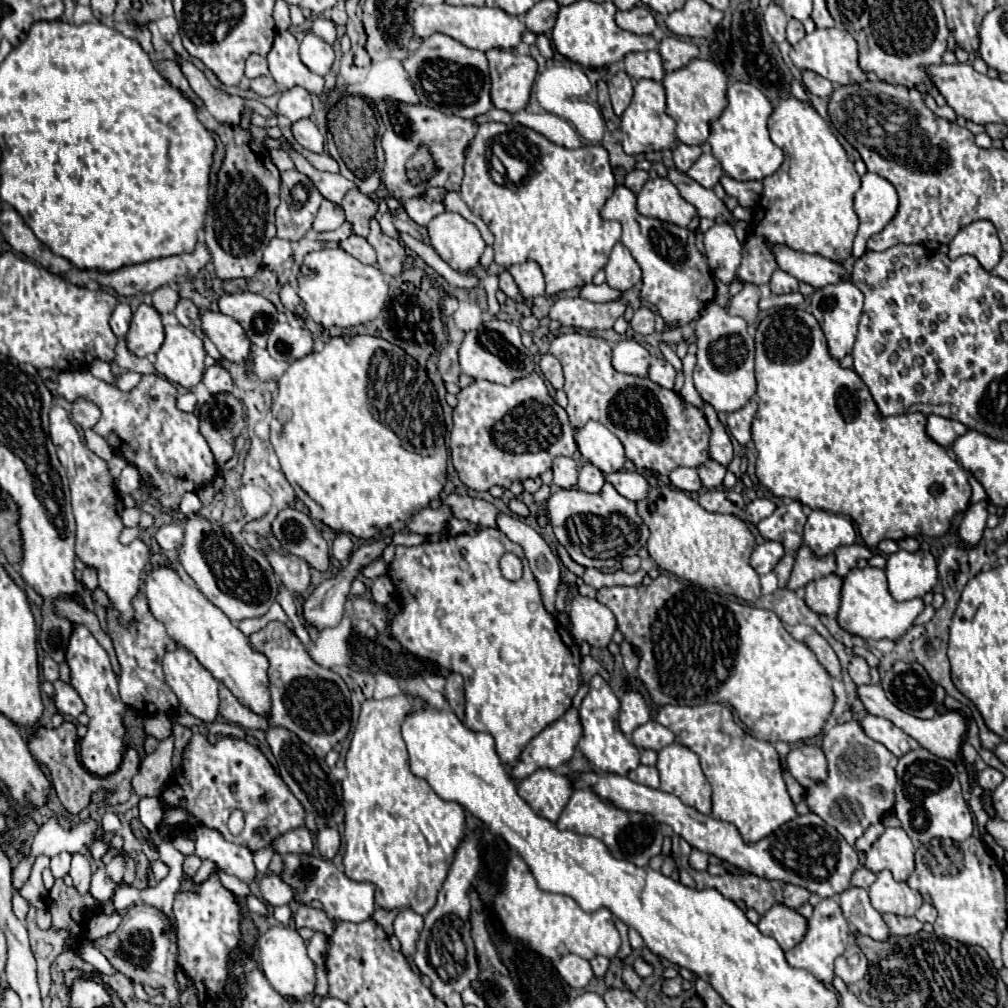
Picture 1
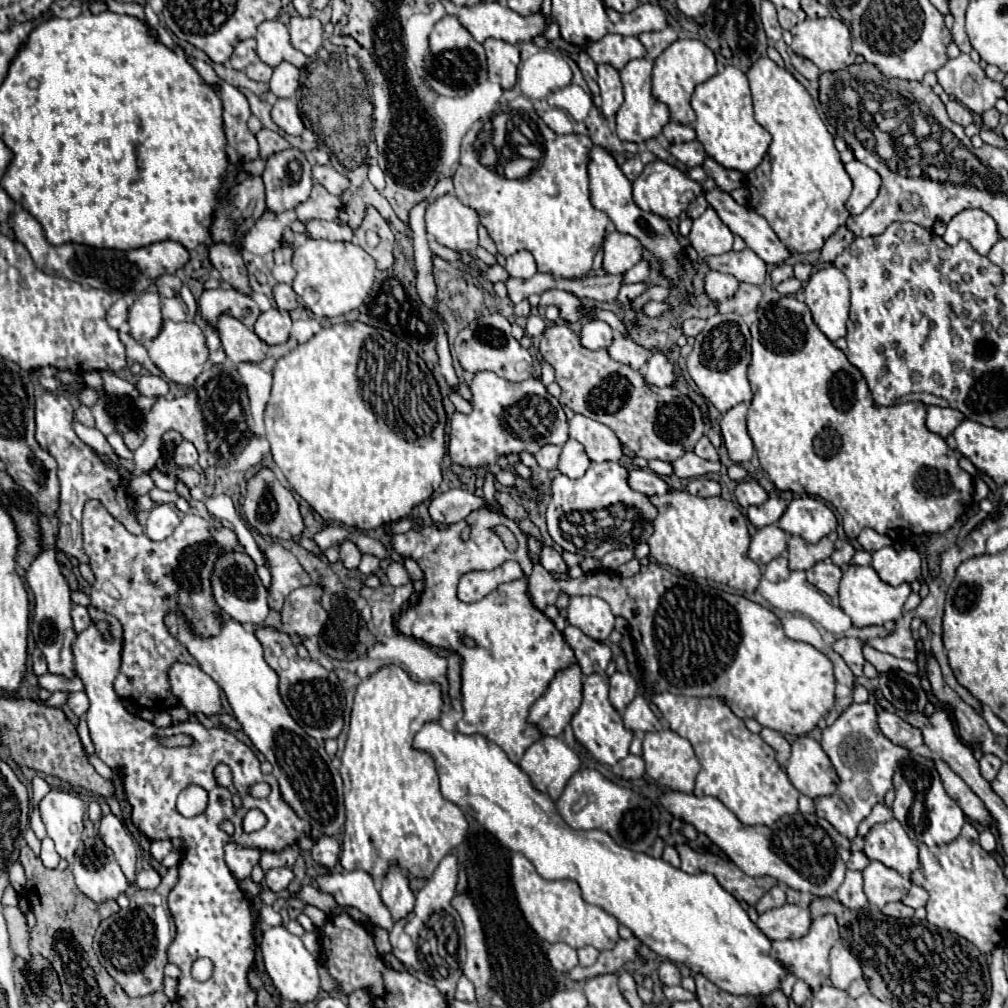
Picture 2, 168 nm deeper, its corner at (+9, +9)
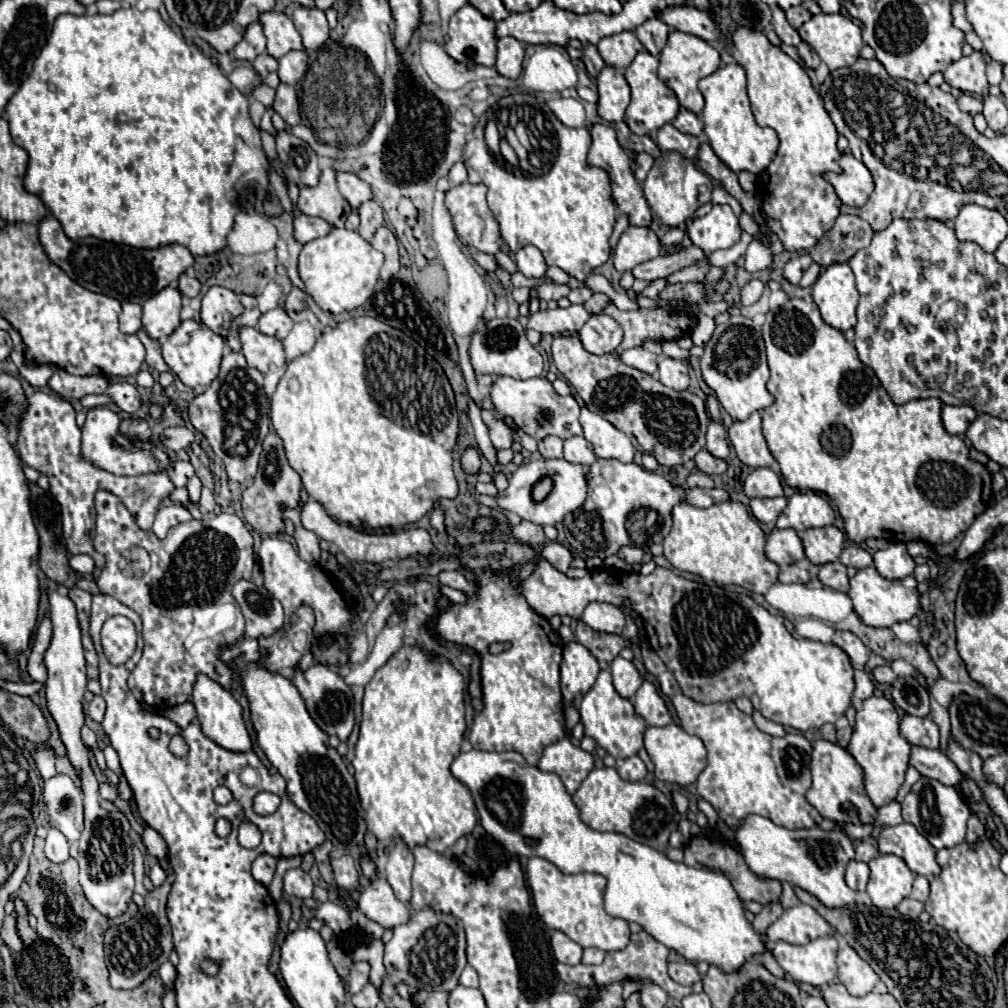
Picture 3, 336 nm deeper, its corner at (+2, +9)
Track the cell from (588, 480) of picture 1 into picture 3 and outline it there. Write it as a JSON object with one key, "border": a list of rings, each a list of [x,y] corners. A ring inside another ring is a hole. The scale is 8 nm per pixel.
{"border":[[[582,435],[580,437],[570,437],[570,439],[564,441],[564,459],[568,463],[580,463],[584,467],[590,467],[596,461],[594,447]]]}

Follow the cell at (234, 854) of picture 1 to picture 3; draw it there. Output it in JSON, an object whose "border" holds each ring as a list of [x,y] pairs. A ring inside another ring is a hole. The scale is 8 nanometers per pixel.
{"border":[[[258,855],[252,863],[252,877],[262,883],[262,885],[270,885],[272,883],[272,875],[274,875],[274,869],[276,869],[276,857],[272,855]]]}

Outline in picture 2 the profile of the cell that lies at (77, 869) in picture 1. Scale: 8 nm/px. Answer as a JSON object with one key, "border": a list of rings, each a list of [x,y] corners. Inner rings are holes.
{"border":[[[51,789],[39,803],[47,835],[55,841],[57,853],[63,859],[71,859],[81,841],[85,809],[87,807],[79,795],[61,789]]]}

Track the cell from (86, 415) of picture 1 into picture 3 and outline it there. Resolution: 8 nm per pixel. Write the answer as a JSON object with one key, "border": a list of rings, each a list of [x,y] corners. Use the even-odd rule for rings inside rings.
{"border":[[[94,407],[88,411],[86,423],[82,427],[82,455],[86,461],[98,465],[104,471],[110,471],[114,475],[142,475],[142,473],[154,473],[158,469],[158,463],[150,451],[144,449],[124,449],[124,447],[112,447],[112,439],[118,433],[118,415],[110,411],[108,407]]]}

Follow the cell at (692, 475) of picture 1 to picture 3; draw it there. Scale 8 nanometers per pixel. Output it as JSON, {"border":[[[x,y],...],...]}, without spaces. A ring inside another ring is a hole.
{"border":[[[700,449],[700,451],[696,453],[694,463],[696,463],[696,467],[698,467],[702,473],[706,473],[706,475],[716,475],[716,473],[722,475],[722,473],[726,471],[726,461],[712,457],[706,449]]]}

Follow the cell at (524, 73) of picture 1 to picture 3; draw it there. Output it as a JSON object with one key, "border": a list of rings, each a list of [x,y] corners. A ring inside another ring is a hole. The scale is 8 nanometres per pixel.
{"border":[[[514,37],[498,39],[498,61],[496,69],[500,75],[508,79],[518,79],[522,73],[524,61],[524,45]]]}

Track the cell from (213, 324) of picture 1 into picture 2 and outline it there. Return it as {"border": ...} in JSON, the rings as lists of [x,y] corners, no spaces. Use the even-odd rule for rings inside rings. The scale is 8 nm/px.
{"border":[[[221,315],[217,329],[221,333],[223,349],[233,363],[259,363],[265,359],[265,343],[235,317]]]}

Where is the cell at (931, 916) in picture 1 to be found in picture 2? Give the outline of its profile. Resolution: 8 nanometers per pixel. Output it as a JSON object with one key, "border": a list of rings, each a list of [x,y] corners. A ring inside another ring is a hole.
{"border":[[[913,883],[911,889],[909,889],[909,893],[907,893],[907,897],[903,899],[903,903],[909,905],[909,907],[913,907],[913,909],[923,907],[927,903],[927,891],[923,887],[919,887],[919,885]]]}

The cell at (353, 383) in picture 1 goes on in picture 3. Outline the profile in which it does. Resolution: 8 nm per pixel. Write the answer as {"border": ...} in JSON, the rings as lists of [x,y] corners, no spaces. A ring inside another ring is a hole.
{"border":[[[356,317],[350,321],[338,323],[332,331],[326,331],[320,335],[320,339],[316,341],[316,345],[310,353],[300,355],[294,361],[290,361],[284,377],[278,383],[274,397],[270,399],[270,419],[272,419],[276,435],[282,437],[282,445],[284,445],[288,463],[300,475],[302,485],[308,491],[308,495],[312,499],[316,499],[318,503],[322,503],[330,517],[334,517],[338,521],[346,521],[356,529],[360,529],[360,525],[368,527],[368,529],[378,529],[378,527],[380,529],[400,529],[400,527],[424,517],[438,499],[442,499],[442,497],[452,499],[458,493],[456,477],[452,471],[452,451],[454,451],[456,437],[458,437],[458,413],[456,413],[454,393],[450,389],[450,383],[448,383],[442,367],[430,355],[426,355],[426,351],[412,337],[404,335],[402,331],[398,331],[374,317]]]}

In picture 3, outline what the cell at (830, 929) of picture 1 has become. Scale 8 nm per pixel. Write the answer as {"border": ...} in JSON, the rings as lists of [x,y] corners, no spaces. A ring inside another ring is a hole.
{"border":[[[836,933],[810,941],[808,945],[790,945],[778,941],[772,949],[778,965],[796,981],[822,987],[836,979]]]}

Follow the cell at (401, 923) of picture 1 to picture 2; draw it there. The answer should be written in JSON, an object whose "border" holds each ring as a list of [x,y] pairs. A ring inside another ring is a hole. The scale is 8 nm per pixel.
{"border":[[[391,865],[381,879],[381,899],[391,911],[393,919],[401,919],[401,915],[407,915],[413,909],[413,891],[409,889],[409,881],[399,865]]]}

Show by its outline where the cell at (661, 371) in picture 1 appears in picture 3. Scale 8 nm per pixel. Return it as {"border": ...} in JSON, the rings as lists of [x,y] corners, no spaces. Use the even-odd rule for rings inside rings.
{"border":[[[664,357],[658,363],[658,379],[660,379],[660,383],[664,383],[670,389],[684,391],[684,389],[688,389],[688,383],[690,383],[688,365],[684,361]]]}

